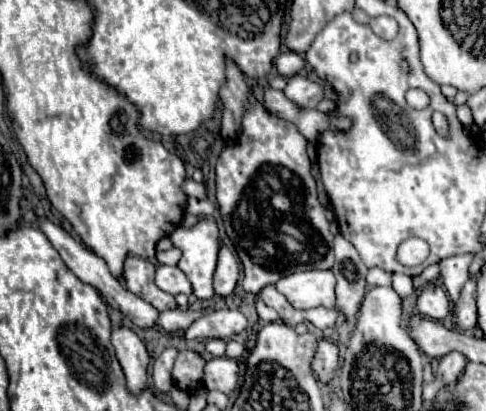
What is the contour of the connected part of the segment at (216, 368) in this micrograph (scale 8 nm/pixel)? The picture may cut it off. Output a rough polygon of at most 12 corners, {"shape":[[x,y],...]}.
{"shape":[[225,356],[205,364],[207,390],[231,394],[237,386],[239,366]]}

